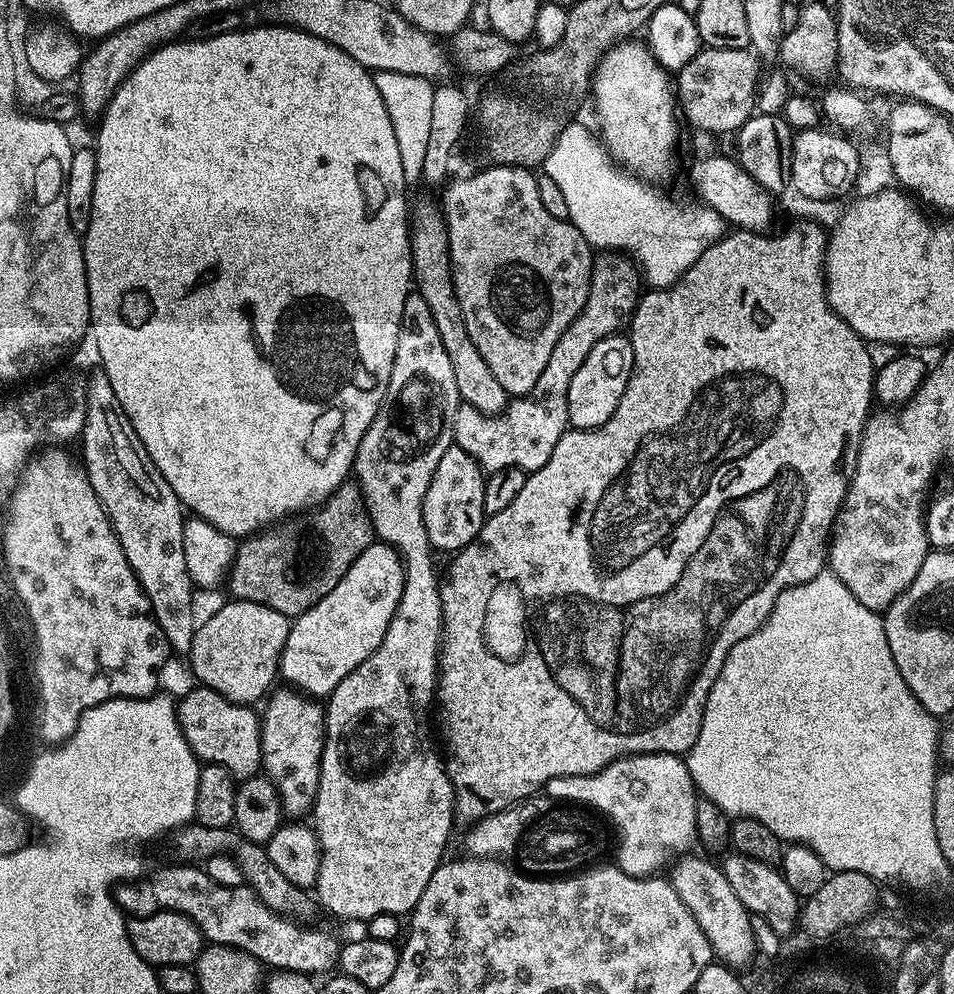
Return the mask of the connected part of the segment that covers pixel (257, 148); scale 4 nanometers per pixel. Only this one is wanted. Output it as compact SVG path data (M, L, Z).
M268 26L272 28L248 28L230 34L218 34L218 38L181 39L169 42L156 49L145 60L140 61L130 75L120 83L111 102L99 117L100 133L96 136L96 177L94 178L94 206L90 214L90 226L82 233L84 246L84 273L88 283L90 302L90 340L96 343L100 355L99 367L109 379L111 389L124 409L134 433L146 446L146 454L158 466L162 478L170 482L170 490L178 497L181 505L193 517L210 522L218 530L233 538L247 538L285 518L295 517L305 510L315 509L325 503L339 484L349 479L356 462L356 451L374 418L390 382L394 370L394 350L398 346L398 330L402 322L402 306L414 284L412 274L412 237L410 235L410 200L404 197L406 183L403 178L402 157L398 152L398 141L394 136L393 123L386 114L385 103L378 94L373 73L364 68L350 54L322 42L322 38L299 32L287 26Z

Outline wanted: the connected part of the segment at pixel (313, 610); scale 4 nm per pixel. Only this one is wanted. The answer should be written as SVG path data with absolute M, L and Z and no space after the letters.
M373 542L366 546L366 550L362 550L362 554L354 558L354 566L346 570L342 582L338 582L338 586L334 586L334 590L330 590L330 594L326 594L322 602L310 606L310 610L291 621L286 646L280 655L279 675L283 679L285 676L292 683L289 685L313 698L331 696L338 682L346 678L346 674L353 672L362 662L366 662L366 658L370 658L370 654L374 654L374 650L378 650L390 626L390 618L394 618L403 589L404 561L400 559L400 553L383 542Z

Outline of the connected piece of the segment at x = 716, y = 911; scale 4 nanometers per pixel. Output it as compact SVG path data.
M685 855L671 869L671 872L673 871L672 876L670 875L671 886L686 906L686 910L694 914L694 922L698 922L702 934L706 934L713 957L733 970L741 970L740 968L751 962L752 956L757 955L754 930L750 930L748 908L742 906L742 902L738 902L738 894L730 890L730 882L726 882L726 874L719 863L711 864L700 856L692 855Z

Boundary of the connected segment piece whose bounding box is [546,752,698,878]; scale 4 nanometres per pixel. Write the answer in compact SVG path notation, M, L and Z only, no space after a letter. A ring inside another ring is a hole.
M651 752L645 756L624 756L592 776L554 778L546 786L546 792L556 802L577 800L580 806L605 812L620 827L620 849L615 863L631 876L652 878L663 873L660 871L664 867L667 869L698 840L696 784L690 778L687 763L674 754ZM656 764L665 764L668 772L660 772Z

